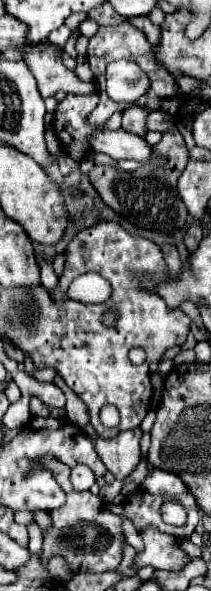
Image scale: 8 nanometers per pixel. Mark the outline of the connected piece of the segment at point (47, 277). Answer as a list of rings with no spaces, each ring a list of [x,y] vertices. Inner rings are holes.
[[[42,264],[42,266],[40,266],[40,272],[42,272],[42,284],[44,284],[46,288],[54,288],[56,282],[58,282],[58,278],[56,278],[56,274],[52,272],[52,266],[50,266],[50,264]]]

